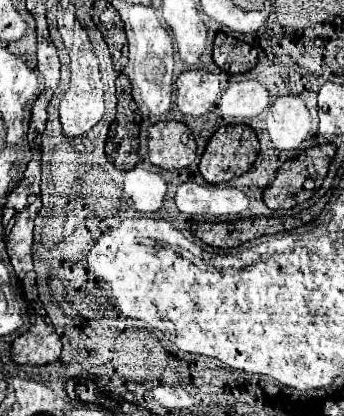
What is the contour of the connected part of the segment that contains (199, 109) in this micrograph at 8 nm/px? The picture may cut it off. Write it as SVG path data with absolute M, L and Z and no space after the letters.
M206 69L196 71L184 71L178 81L178 109L184 115L204 115L208 113L216 97L220 93L220 79L216 73L210 73Z

